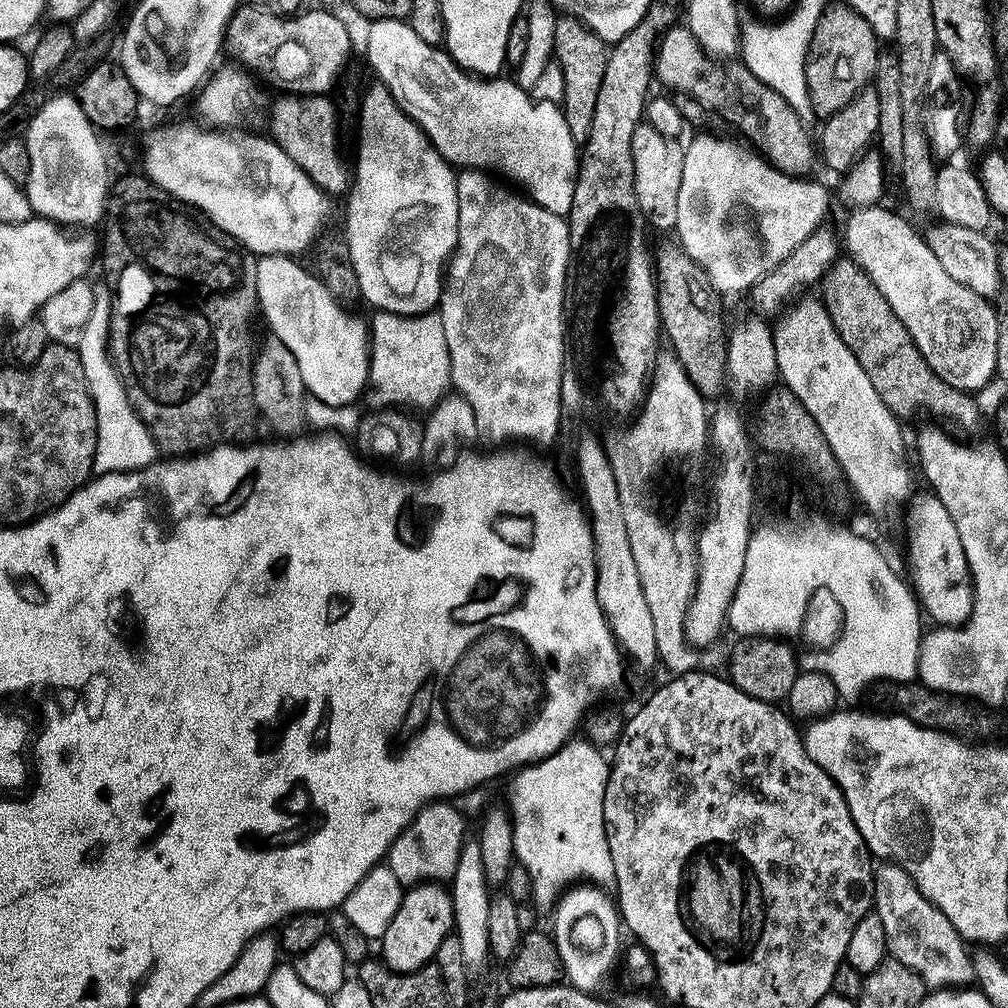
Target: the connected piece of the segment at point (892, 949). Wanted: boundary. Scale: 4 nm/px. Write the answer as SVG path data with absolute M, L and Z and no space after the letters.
M884 862L875 869L875 874L872 903L886 930L888 956L917 972L929 989L971 985L974 980L971 955L968 948L964 949L966 942L956 933L950 918L924 897L902 866Z

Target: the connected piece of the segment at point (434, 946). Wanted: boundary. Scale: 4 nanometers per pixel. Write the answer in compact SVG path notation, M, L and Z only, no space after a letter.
M443 883L413 884L405 891L398 914L386 926L386 934L378 941L379 955L393 972L417 972L435 961L442 938L453 931L452 894Z

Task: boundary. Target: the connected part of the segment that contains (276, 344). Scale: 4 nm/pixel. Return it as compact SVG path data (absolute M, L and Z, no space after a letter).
M265 335L266 338L254 352L252 362L252 385L254 386L254 402L257 413L277 432L277 437L291 438L303 433L306 428L304 400L306 389L302 382L302 370L298 370L298 362L294 362L294 354L286 350L286 346L276 336Z

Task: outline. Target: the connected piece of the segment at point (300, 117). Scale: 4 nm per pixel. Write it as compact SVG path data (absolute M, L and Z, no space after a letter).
M287 94L272 104L271 139L316 185L327 192L329 197L343 197L350 188L350 168L340 157L340 136L336 133L336 108L328 101L327 95L305 96Z

